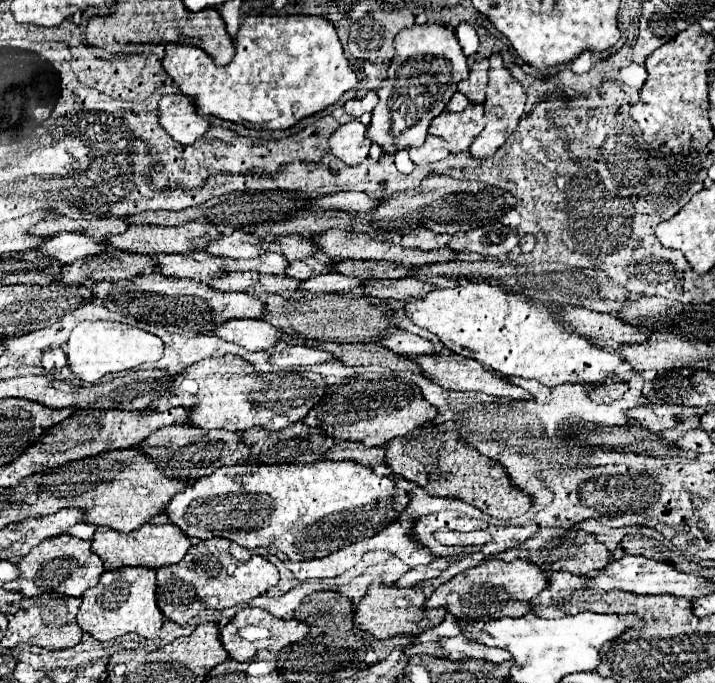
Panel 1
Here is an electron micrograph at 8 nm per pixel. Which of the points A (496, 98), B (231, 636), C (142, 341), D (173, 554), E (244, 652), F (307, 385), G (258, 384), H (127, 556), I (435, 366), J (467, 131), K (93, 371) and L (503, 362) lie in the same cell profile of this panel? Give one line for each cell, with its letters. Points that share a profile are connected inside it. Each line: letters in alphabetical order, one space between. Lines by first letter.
A
B E
C K
D H
F G
I
J
L

